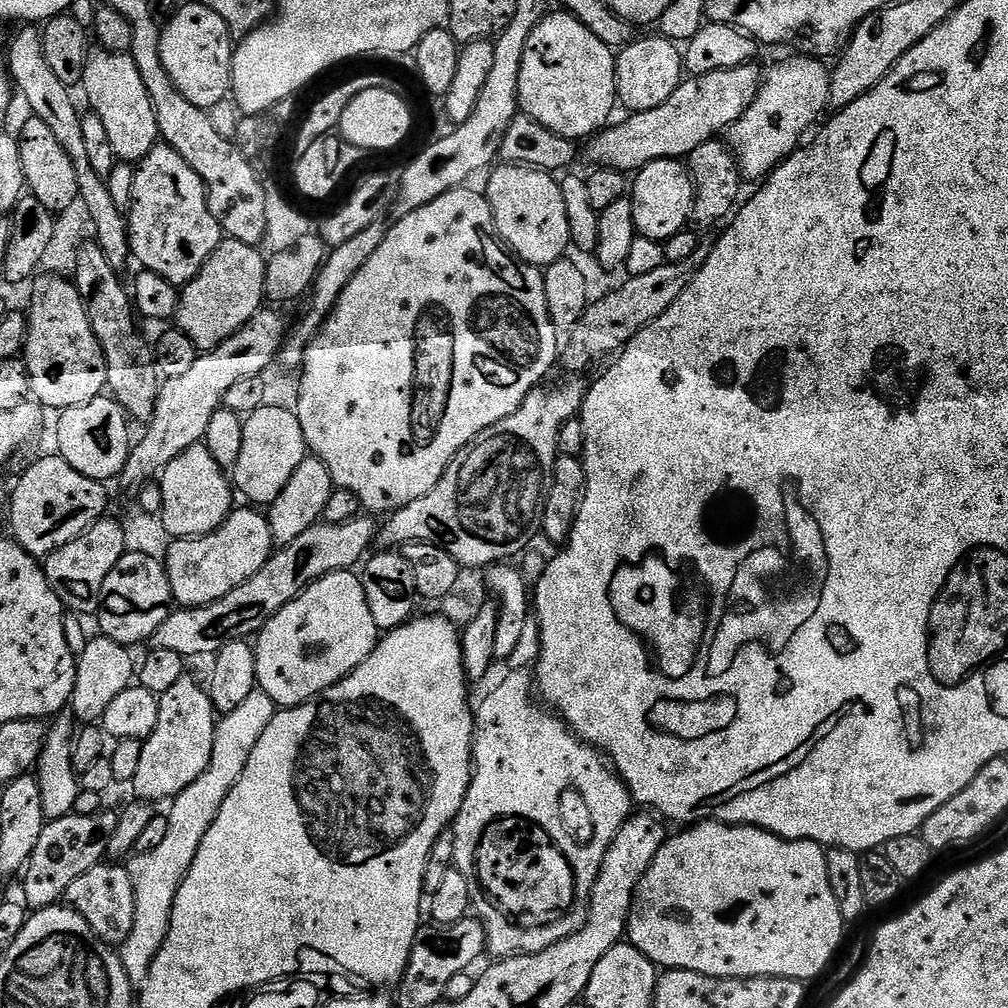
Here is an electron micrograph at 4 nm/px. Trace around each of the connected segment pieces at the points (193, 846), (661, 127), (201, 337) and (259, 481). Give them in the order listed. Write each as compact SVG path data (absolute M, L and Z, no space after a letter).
M255 690L247 695L246 699L239 703L234 710L221 715L216 721L214 754L210 754L210 766L206 766L206 770L202 770L202 774L198 774L198 778L194 778L194 782L190 782L190 786L186 786L186 790L179 792L171 801L172 809L167 809L166 812L168 821L164 841L155 850L136 852L127 861L126 867L130 874L130 882L134 882L134 930L130 930L126 942L119 945L118 951L122 966L132 985L143 984L146 974L150 974L150 966L154 962L162 942L166 942L166 934L170 930L174 898L178 898L178 890L198 854L198 846L202 846L202 838L206 838L206 830L210 830L210 826L214 826L214 818L218 818L218 810L222 810L222 802L226 802L226 794L230 794L230 790L236 785L238 778L242 778L242 770L246 770L246 762L250 762L250 753L254 750L258 738L262 738L262 730L266 730L266 726L270 726L277 711L276 703L272 701L270 694Z
M749 62L730 70L714 70L710 74L681 79L678 90L674 90L662 106L625 115L621 124L613 123L591 137L587 141L589 162L596 168L613 168L625 174L635 174L655 160L688 157L702 146L702 142L717 139L727 133L738 118L742 118L762 83L762 71L758 65Z
M221 239L220 245L216 247L212 257L202 266L200 273L189 284L183 285L179 289L180 301L176 307L174 324L182 334L186 334L186 338L190 338L190 342L194 342L194 346L200 352L209 352L222 346L222 342L226 342L226 338L230 338L230 334L242 330L242 326L246 326L246 322L250 322L250 318L254 318L254 314L258 314L265 307L266 256L260 251L259 247L246 242Z
M265 403L264 407L243 417L242 450L238 450L238 462L230 470L235 491L239 495L241 492L252 506L271 506L274 498L286 490L286 482L290 482L294 470L298 470L304 457L309 455L308 443L295 411L291 407L279 408L272 403Z

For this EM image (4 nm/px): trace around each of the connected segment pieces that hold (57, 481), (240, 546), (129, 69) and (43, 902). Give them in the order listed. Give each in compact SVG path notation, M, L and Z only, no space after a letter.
M58 454L51 455L34 461L21 474L16 488L14 484L11 489L6 509L16 543L37 558L49 556L58 546L66 546L66 542L74 542L108 508L108 492L104 489L107 487L101 481L78 474L70 462Z
M252 506L237 507L228 513L224 525L209 536L189 536L171 541L168 553L162 556L170 578L173 601L181 608L201 608L218 598L226 598L230 590L238 590L242 582L254 578L274 551L272 531L267 515Z
M96 50L85 59L84 78L82 89L88 99L91 111L98 118L102 118L102 126L106 126L106 135L110 137L112 154L120 162L139 162L150 154L150 150L156 147L160 140L158 122L154 114L154 106L150 102L150 94L146 94L146 85L142 83L142 74L138 74L138 66L132 60L131 55L123 52L105 52Z
M101 810L94 816L71 814L57 820L48 820L42 830L42 838L38 838L38 846L34 846L34 854L30 854L28 865L22 873L23 903L32 910L61 903L70 882L74 882L74 878L79 878L81 874L86 874L86 870L107 857L114 826L118 826L118 815L115 811L107 810Z

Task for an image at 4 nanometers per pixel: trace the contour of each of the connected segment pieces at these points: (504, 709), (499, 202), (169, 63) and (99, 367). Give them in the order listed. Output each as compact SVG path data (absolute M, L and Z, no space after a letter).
M512 670L508 674L497 688L485 694L480 705L475 705L472 781L455 820L484 822L492 820L492 812L505 812L508 816L511 812L532 812L535 831L551 838L554 846L564 844L564 852L572 852L571 862L586 862L588 868L600 868L610 842L614 842L618 830L633 815L634 801L628 786L597 749L585 744L559 716L537 703L534 680L527 671Z
M501 163L491 169L486 195L492 217L496 223L496 235L519 259L533 268L541 270L548 265L565 259L572 239L570 238L570 218L566 218L566 202L562 202L562 190L559 183L549 173L539 168L526 168L519 164Z
M203 2L188 4L172 16L172 21L163 25L160 34L160 53L166 74L178 86L186 102L205 110L218 102L229 99L232 90L232 54L234 37L222 22L222 18Z
M35 277L32 305L26 308L28 332L22 359L30 378L30 396L45 409L63 410L98 398L108 387L108 363L90 326L88 306L71 279Z

